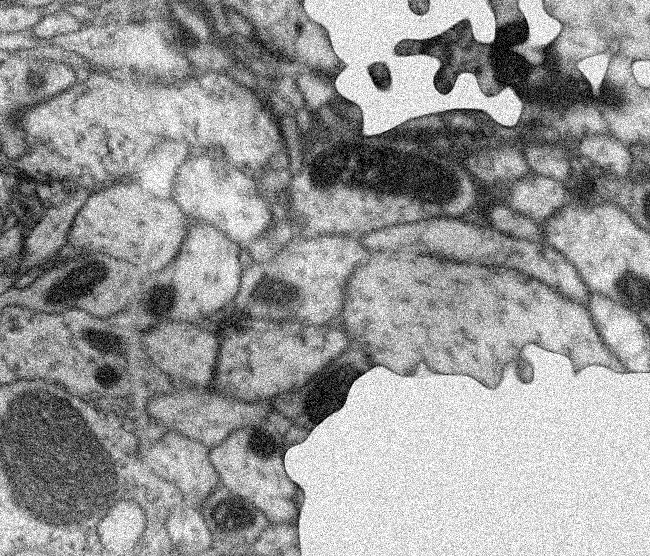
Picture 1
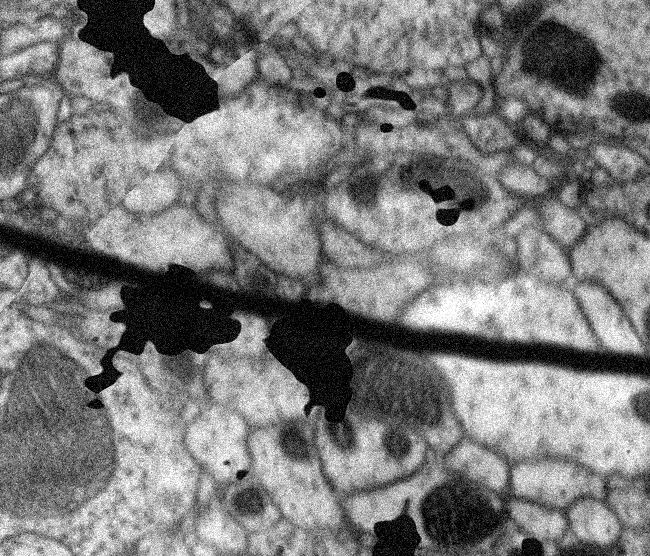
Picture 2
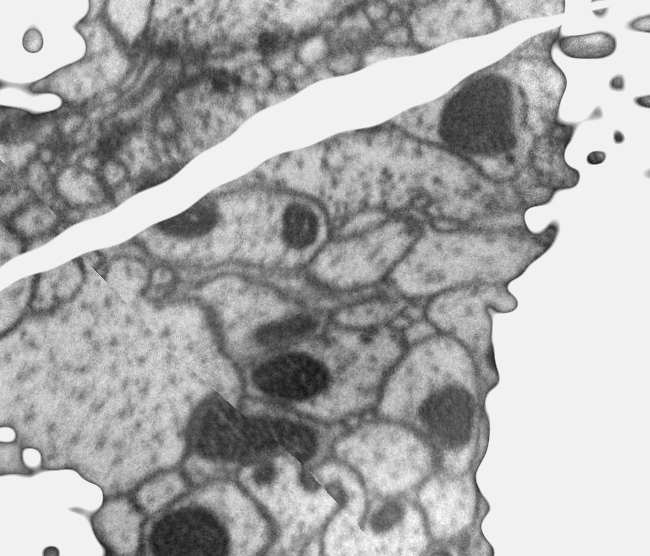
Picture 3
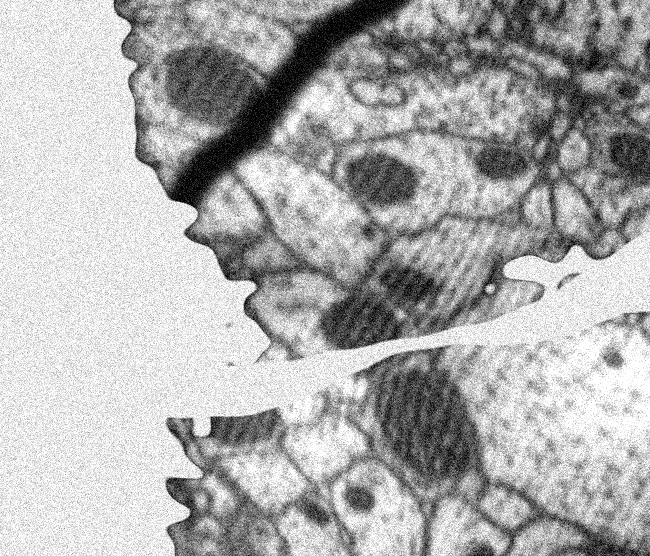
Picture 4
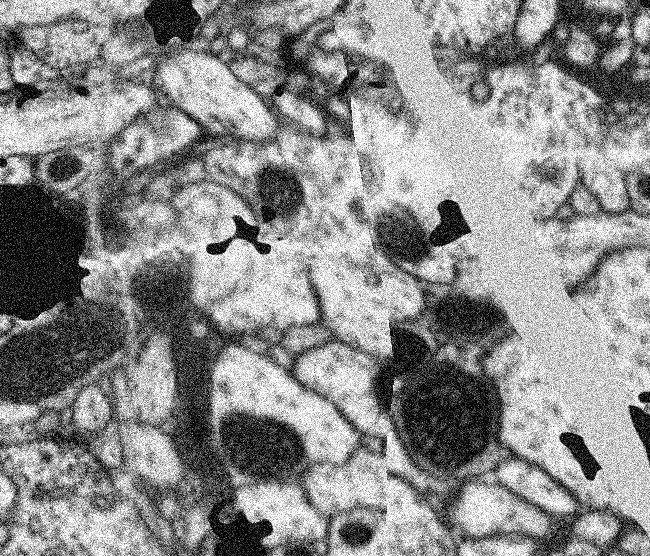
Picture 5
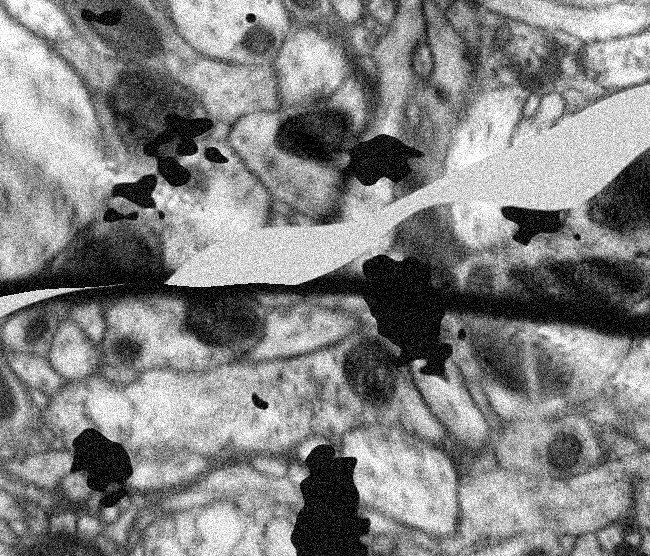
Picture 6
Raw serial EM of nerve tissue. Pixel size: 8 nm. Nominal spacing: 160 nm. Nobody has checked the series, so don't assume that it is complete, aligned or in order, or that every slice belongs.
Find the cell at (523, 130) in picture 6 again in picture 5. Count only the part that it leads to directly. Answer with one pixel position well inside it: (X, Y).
(91, 413)

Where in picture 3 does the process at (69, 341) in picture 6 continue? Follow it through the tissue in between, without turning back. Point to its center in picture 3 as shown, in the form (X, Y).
(58, 278)

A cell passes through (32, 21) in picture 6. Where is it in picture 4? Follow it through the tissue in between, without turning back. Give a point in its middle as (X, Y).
(506, 509)

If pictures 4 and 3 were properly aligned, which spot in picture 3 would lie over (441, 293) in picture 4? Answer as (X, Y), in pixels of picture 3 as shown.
(202, 344)

